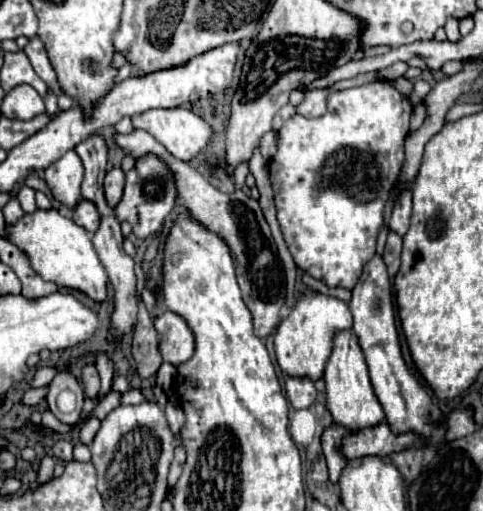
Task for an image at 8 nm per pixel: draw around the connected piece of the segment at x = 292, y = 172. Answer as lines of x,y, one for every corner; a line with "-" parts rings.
376,80
358,88
330,92
328,112
308,120
294,114
278,130
278,152
270,160
270,184
278,210
278,222
296,266
328,288
352,290
364,264
376,252
378,230
384,222
384,206
398,180
404,162
404,138
410,128
412,104
388,80

